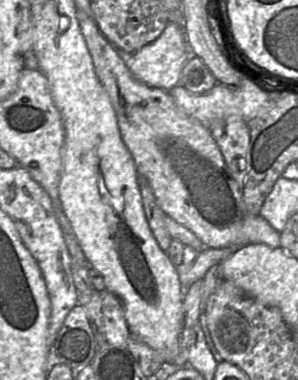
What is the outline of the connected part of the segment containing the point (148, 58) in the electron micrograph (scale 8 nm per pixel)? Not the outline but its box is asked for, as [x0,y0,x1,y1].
[117,21,192,90]

